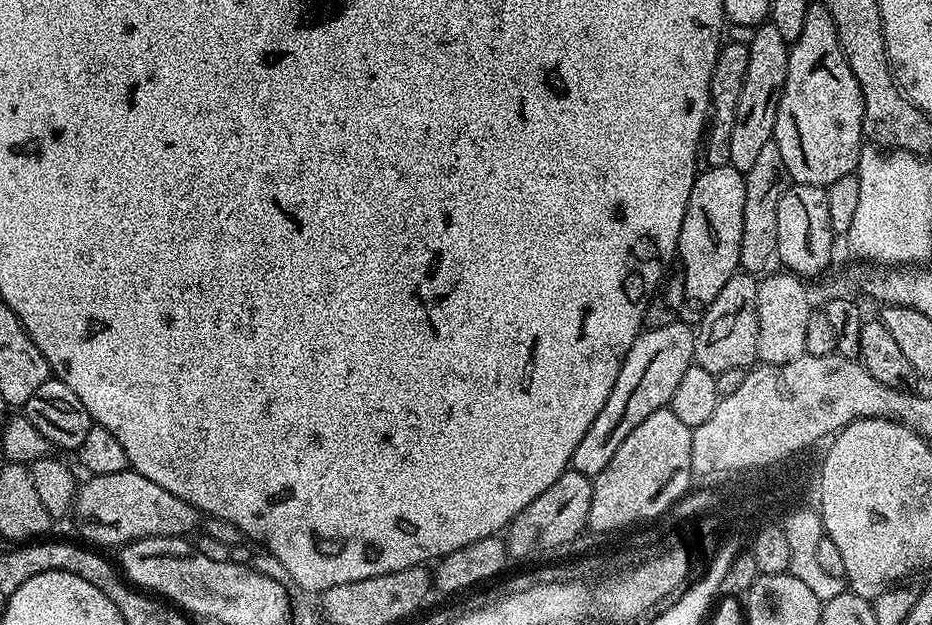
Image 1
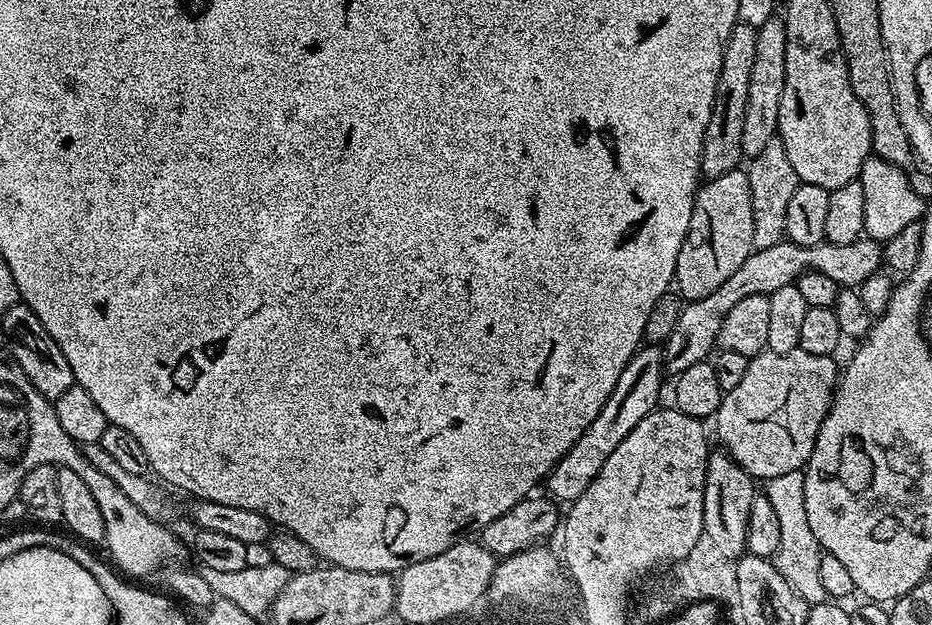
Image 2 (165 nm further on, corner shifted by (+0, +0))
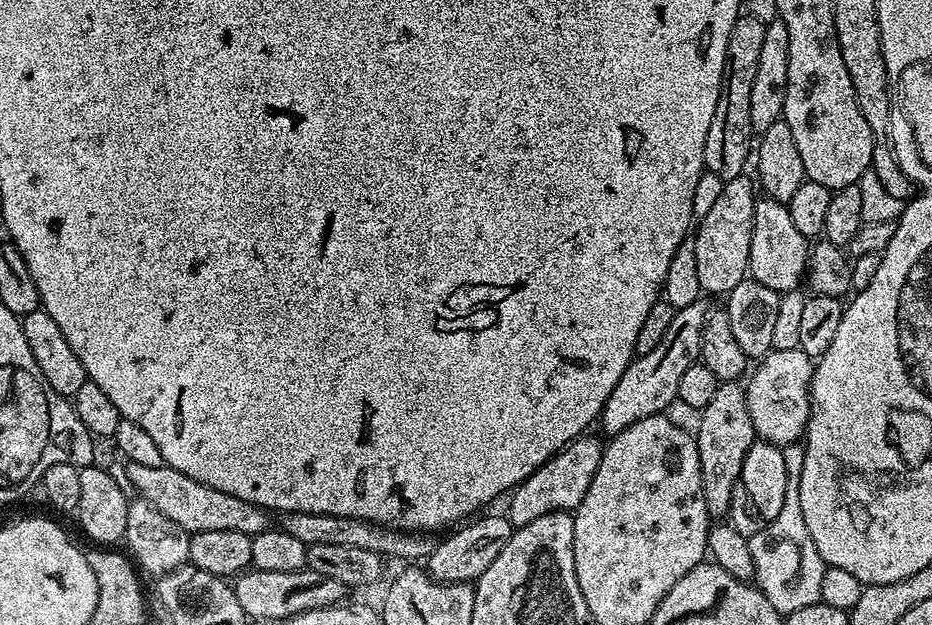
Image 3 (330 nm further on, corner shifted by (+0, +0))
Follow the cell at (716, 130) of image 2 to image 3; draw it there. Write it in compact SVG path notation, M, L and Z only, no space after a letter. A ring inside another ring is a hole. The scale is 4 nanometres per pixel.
M741 14L734 22L734 30L730 30L730 38L726 42L726 58L724 59L724 77L720 83L718 106L714 110L714 118L710 122L710 134L706 134L706 150L704 166L709 173L720 176L721 181L733 180L745 175L750 164L750 153L754 148L754 133L750 122L750 90L754 90L754 74L758 70L758 54L762 51L762 41L766 39L765 23L758 18Z

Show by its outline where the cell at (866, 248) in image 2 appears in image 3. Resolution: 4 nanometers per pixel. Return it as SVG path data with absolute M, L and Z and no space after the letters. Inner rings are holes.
M704 302L676 309L662 342L658 342L650 354L636 356L622 378L618 378L618 386L610 390L610 398L606 398L606 406L600 411L598 428L601 428L601 433L608 432L609 437L614 437L642 418L667 413L668 407L677 403L678 382L683 372L690 370L690 366L700 359L702 326L709 311L709 305L704 305Z

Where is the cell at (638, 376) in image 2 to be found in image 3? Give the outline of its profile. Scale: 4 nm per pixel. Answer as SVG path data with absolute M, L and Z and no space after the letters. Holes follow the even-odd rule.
M585 434L577 440L571 440L559 454L538 466L530 478L512 489L507 497L506 515L513 529L534 522L534 518L542 518L542 514L572 512L582 502L582 498L586 498L586 490L590 490L590 482L594 482L594 474L598 474L598 462L602 462L605 446L605 441L599 435L592 435Z

